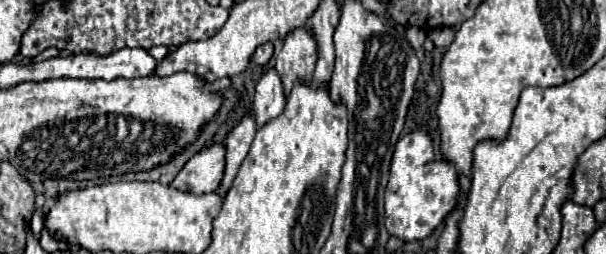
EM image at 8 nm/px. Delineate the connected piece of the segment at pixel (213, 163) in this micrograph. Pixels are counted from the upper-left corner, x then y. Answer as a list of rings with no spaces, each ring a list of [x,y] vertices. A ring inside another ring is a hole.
[[[213,145],[205,151],[193,155],[179,175],[173,179],[171,187],[179,191],[189,191],[193,195],[203,195],[217,191],[225,169],[225,147]]]

